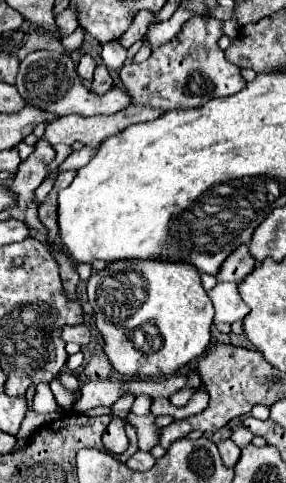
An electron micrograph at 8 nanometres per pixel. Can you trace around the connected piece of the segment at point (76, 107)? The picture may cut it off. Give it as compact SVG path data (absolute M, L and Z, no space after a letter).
M34 51L30 53L22 63L20 63L20 71L16 77L16 89L22 95L22 99L30 105L36 105L44 111L56 113L60 117L64 115L112 115L116 111L126 109L132 103L132 97L118 89L112 87L108 89L104 95L96 95L90 89L86 89L76 73L74 61L68 55L56 53L56 51Z

